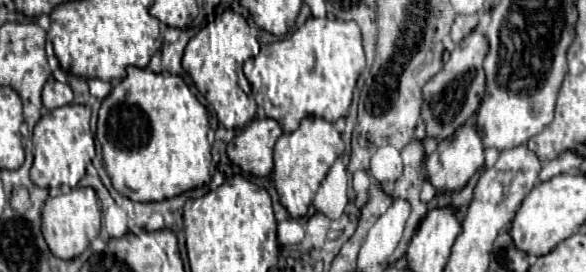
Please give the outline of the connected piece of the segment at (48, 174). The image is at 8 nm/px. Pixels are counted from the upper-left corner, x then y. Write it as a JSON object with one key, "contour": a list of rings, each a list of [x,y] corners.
{"contour":[[[65,105],[43,115],[35,125],[33,145],[35,161],[31,167],[31,181],[37,187],[75,187],[85,175],[85,167],[96,155],[94,134],[90,127],[91,109],[85,105]]]}

